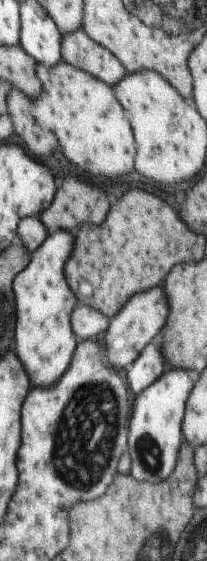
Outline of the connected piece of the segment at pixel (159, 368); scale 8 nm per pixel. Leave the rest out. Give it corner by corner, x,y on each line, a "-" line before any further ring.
154,341
123,372
128,375
129,390
133,390
133,394
137,395
141,390
145,390
165,369
163,358

